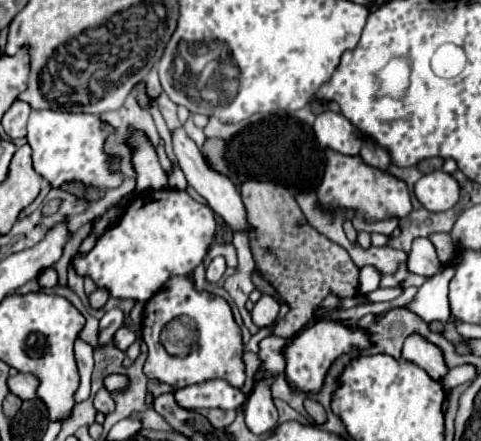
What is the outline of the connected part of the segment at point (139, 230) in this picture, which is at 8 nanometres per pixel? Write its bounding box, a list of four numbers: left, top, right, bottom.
[73,190,215,302]

